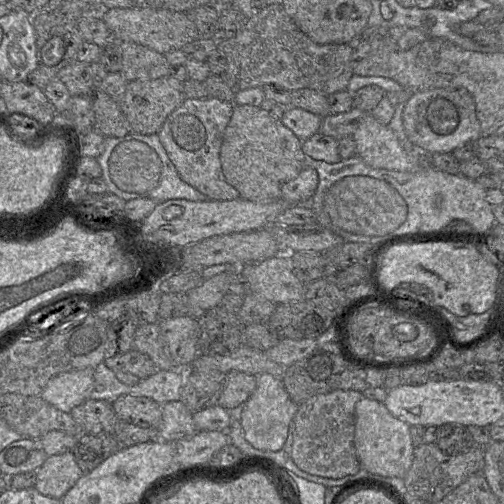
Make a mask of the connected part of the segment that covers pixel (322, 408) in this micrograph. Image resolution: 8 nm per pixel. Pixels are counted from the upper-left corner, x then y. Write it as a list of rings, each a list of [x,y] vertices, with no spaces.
[[[335,390],[315,395],[296,407],[293,418],[292,459],[298,468],[311,475],[340,479],[361,471],[354,445],[355,406],[362,392]]]

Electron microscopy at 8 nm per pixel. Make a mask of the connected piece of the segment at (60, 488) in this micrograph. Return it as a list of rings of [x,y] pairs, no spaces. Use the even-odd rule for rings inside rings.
[[[73,452],[48,456],[37,470],[35,488],[43,496],[61,499],[82,475]]]

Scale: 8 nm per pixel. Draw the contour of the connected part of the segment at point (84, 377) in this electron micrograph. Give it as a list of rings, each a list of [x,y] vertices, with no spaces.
[[[94,368],[62,372],[52,377],[40,397],[57,409],[70,411],[90,398]]]

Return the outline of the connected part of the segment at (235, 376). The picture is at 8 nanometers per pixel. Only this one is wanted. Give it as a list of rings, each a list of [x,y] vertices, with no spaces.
[[[240,371],[228,372],[218,404],[225,409],[232,409],[240,404],[245,404],[256,386],[257,377],[255,375]]]

